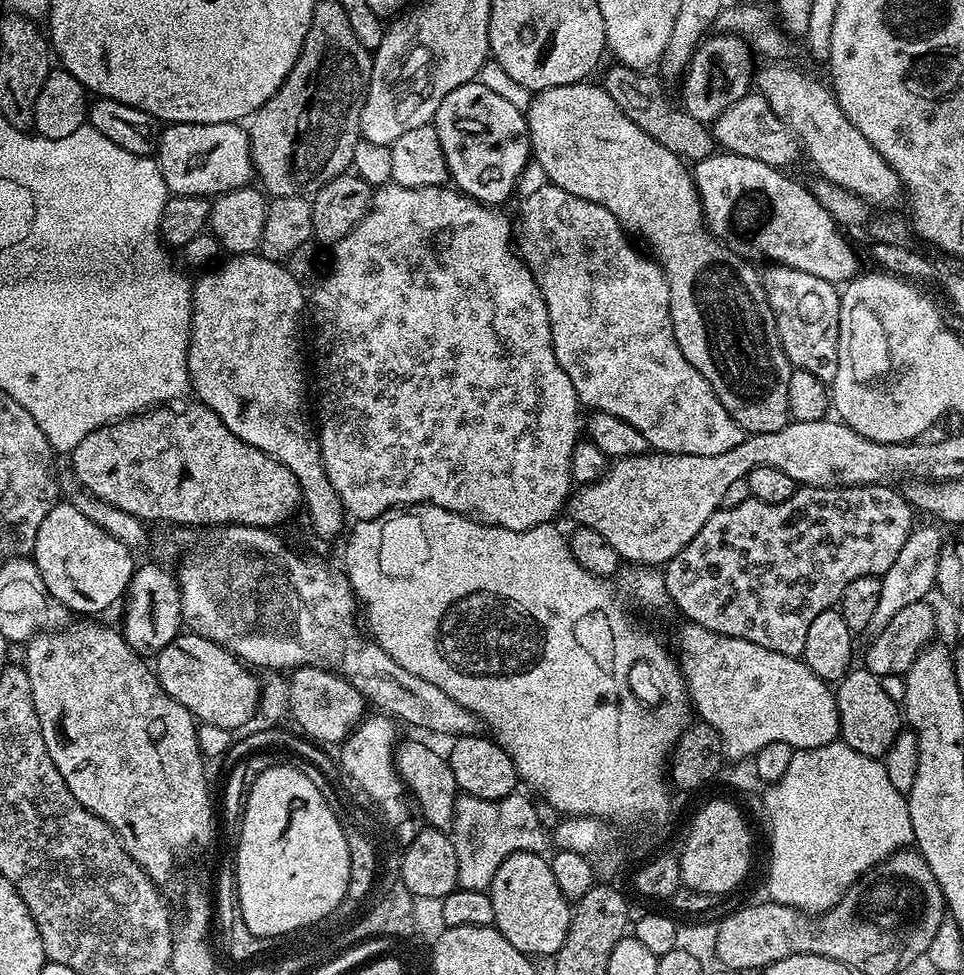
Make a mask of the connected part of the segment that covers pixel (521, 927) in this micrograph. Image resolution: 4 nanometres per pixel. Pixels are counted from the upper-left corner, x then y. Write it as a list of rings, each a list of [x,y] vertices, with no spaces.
[[[515,852],[498,866],[494,882],[487,893],[494,902],[494,927],[518,951],[529,958],[536,956],[555,957],[556,952],[566,942],[570,930],[573,905],[558,890],[554,882],[551,863],[538,852]]]

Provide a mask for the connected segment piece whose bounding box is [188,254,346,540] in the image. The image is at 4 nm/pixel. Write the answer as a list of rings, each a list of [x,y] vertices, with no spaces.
[[[232,254],[227,257],[228,261],[225,264],[217,263],[215,267],[211,270],[205,271],[205,276],[201,278],[200,281],[197,282],[196,285],[191,285],[190,288],[190,299],[192,301],[192,329],[190,330],[190,338],[188,339],[188,378],[190,381],[191,391],[196,392],[195,399],[199,401],[199,403],[206,405],[210,410],[214,410],[214,414],[218,414],[218,418],[222,418],[222,422],[226,422],[226,426],[232,431],[234,434],[238,434],[238,438],[242,438],[242,442],[250,442],[250,446],[258,446],[258,450],[262,450],[266,454],[270,454],[276,460],[280,460],[282,462],[282,466],[286,466],[286,470],[290,470],[290,474],[294,474],[294,478],[298,478],[298,482],[300,483],[300,495],[302,497],[303,507],[306,509],[308,507],[308,520],[312,523],[312,528],[317,532],[318,535],[321,536],[324,540],[332,540],[336,535],[339,534],[340,531],[344,528],[344,520],[346,520],[345,508],[343,506],[343,502],[340,501],[338,494],[335,492],[335,487],[330,484],[330,478],[327,477],[326,474],[326,466],[322,462],[322,450],[320,449],[320,438],[317,432],[317,429],[314,427],[314,420],[308,417],[308,388],[310,392],[310,376],[304,373],[304,344],[300,341],[300,311],[305,311],[306,308],[306,292],[303,292],[301,281],[295,280],[293,276],[288,272],[287,267],[283,263],[277,262],[275,260],[268,259],[267,256],[263,254]]]

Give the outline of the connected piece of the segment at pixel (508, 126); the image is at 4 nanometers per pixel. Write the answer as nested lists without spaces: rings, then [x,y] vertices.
[[[484,83],[463,84],[442,98],[433,128],[438,134],[449,179],[479,204],[504,206],[517,191],[523,170],[533,159],[525,113]]]

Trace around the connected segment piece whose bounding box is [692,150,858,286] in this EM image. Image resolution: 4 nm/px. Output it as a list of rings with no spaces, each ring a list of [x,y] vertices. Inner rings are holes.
[[[725,150],[695,161],[692,180],[700,195],[700,205],[708,229],[742,257],[757,256],[760,260],[768,260],[764,262],[785,264],[794,270],[806,270],[806,274],[814,274],[814,278],[826,278],[826,282],[837,286],[847,285],[858,275],[856,252],[847,240],[849,237],[836,223],[836,219],[822,210],[822,202],[814,198],[811,187],[807,183],[799,184],[798,181],[791,180],[786,173],[788,172],[756,158],[742,157]]]

